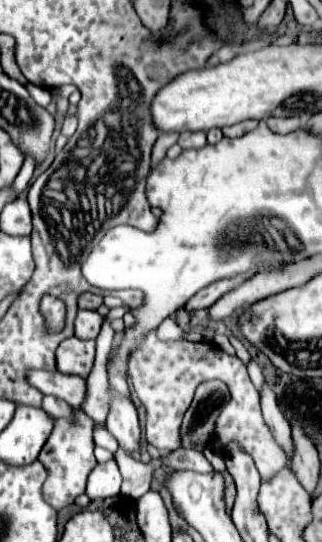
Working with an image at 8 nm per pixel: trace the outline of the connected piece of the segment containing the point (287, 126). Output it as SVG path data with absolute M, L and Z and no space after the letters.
M272 117L266 123L268 123L268 127L274 133L292 133L292 131L300 129L300 119L296 119L296 117L290 117L290 119L276 119L276 117Z

